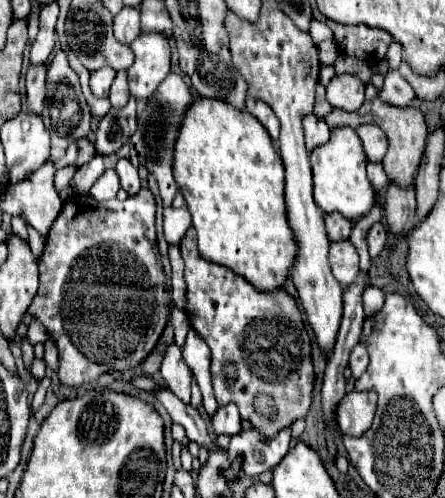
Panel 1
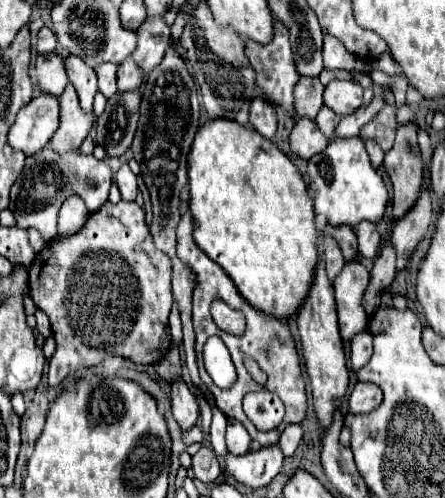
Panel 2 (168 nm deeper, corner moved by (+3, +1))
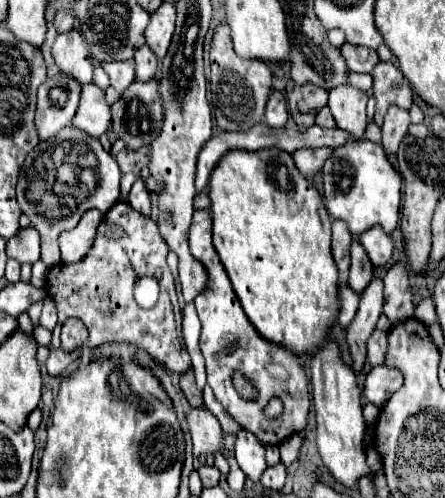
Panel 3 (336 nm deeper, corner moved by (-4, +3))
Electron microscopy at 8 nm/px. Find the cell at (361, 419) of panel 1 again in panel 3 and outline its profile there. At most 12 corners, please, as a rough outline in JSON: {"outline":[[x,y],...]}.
{"outline":[[386,365],[372,369],[364,383],[368,403],[380,407],[402,377]]}

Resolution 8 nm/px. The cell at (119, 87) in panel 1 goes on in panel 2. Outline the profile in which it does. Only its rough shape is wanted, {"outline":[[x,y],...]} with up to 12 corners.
{"outline":[[133,57],[119,65],[119,91],[139,89],[145,75]]}

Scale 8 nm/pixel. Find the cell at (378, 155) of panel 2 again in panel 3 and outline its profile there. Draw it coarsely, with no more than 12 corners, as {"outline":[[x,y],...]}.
{"outline":[[394,63],[372,71],[376,115],[382,127],[386,109],[412,106],[412,89]]}

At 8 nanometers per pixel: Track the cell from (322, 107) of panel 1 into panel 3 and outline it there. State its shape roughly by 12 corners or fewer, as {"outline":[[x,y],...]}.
{"outline":[[290,79],[286,99],[300,129],[314,125],[328,91]]}

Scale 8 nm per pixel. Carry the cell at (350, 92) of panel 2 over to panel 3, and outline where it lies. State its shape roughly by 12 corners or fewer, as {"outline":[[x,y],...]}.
{"outline":[[352,85],[330,91],[340,129],[362,139],[368,93]]}

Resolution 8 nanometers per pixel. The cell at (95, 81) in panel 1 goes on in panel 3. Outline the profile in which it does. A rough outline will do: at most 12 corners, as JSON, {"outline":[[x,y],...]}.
{"outline":[[132,59],[102,63],[120,93],[134,81]]}

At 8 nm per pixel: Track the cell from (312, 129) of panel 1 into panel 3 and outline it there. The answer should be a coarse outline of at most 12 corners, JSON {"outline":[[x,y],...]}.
{"outline":[[304,147],[292,153],[296,167],[310,177],[320,171],[330,147]]}

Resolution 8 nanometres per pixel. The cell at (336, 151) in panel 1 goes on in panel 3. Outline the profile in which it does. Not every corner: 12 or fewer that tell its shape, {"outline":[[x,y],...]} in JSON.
{"outline":[[350,139],[322,167],[324,205],[352,235],[400,219],[382,145]]}

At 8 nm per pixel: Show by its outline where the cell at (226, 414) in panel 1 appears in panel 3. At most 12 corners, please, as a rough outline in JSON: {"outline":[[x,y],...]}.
{"outline":[[246,429],[236,433],[240,469],[258,481],[266,469],[264,445]]}

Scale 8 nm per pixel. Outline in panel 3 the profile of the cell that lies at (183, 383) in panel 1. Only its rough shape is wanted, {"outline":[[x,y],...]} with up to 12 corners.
{"outline":[[206,405],[186,413],[194,455],[222,449],[222,427]]}

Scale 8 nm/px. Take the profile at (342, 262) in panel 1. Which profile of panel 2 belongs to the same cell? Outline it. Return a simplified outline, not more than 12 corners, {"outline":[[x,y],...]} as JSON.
{"outline":[[325,237],[323,261],[329,279],[335,279],[345,265],[335,239]]}

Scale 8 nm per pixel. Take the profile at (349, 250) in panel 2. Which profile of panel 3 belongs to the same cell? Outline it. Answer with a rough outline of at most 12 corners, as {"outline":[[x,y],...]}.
{"outline":[[358,239],[350,249],[348,283],[358,293],[372,279],[368,261]]}

